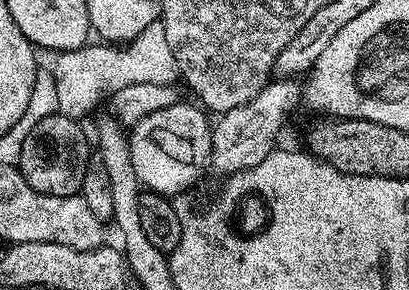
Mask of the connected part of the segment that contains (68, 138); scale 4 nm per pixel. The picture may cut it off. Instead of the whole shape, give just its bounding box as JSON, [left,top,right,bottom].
[17,111,93,197]

